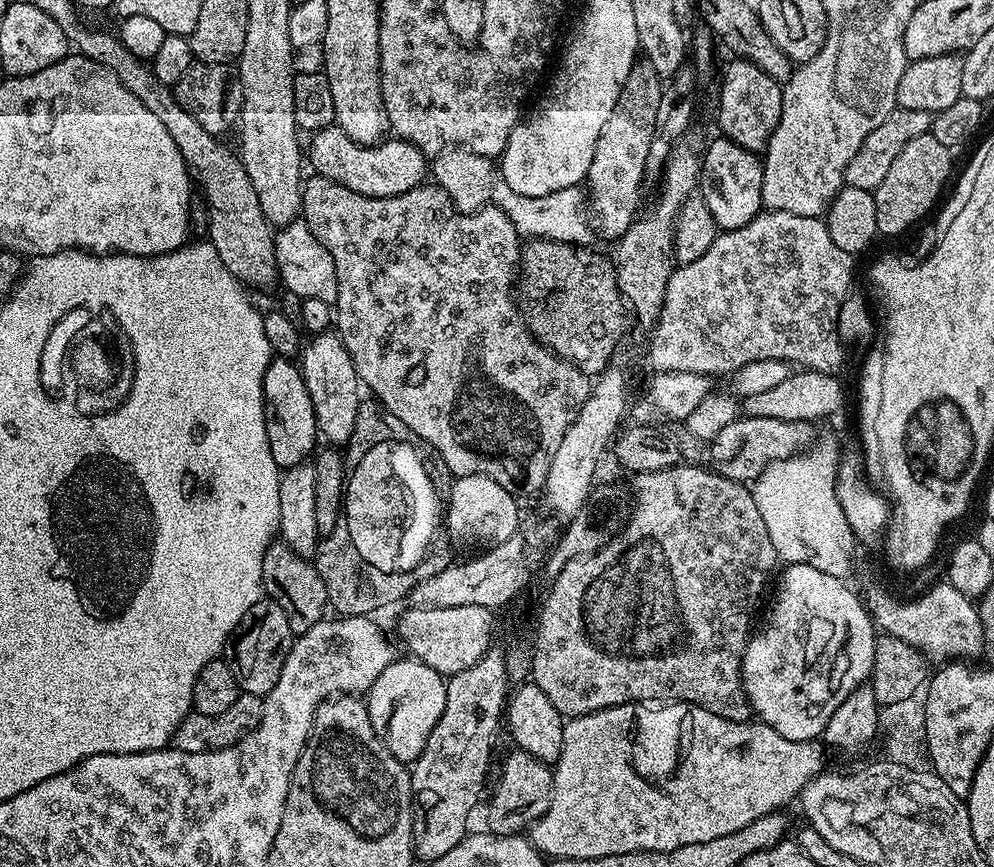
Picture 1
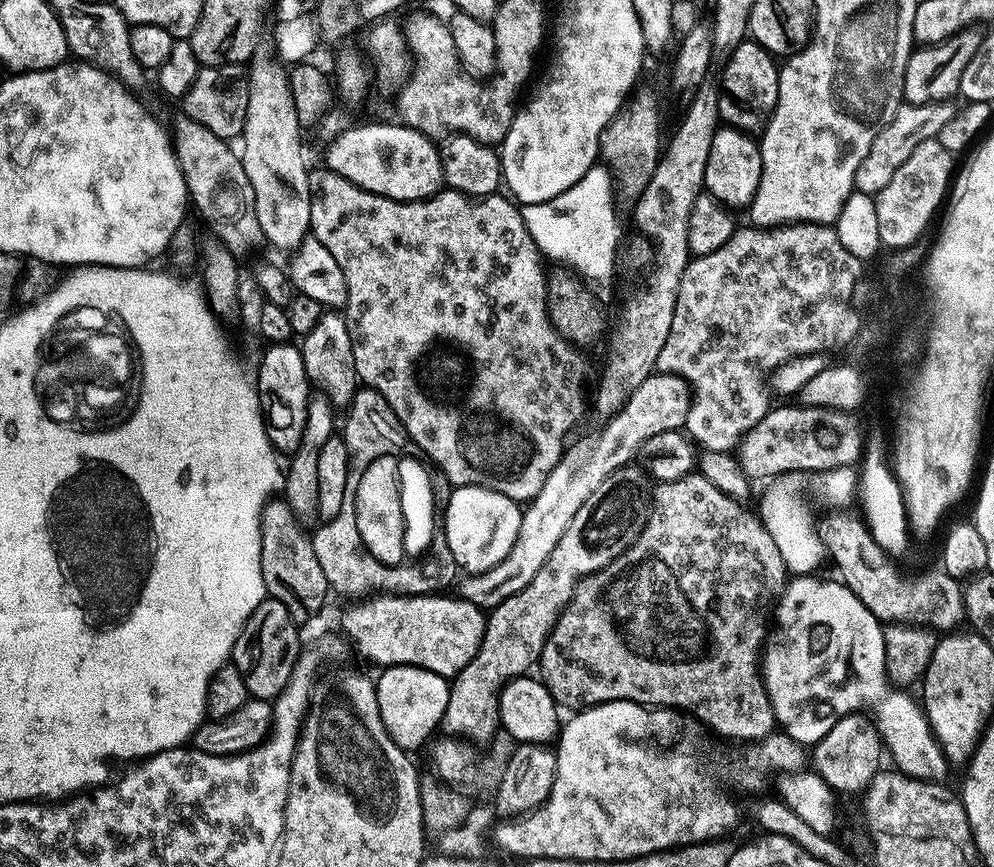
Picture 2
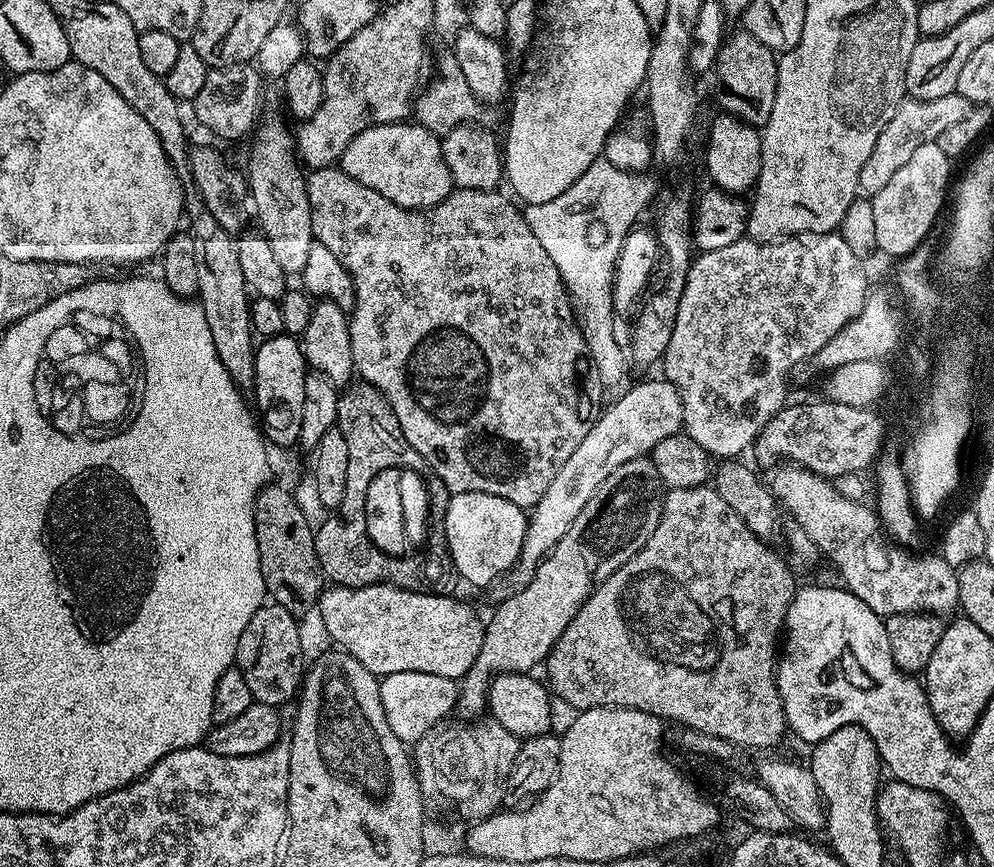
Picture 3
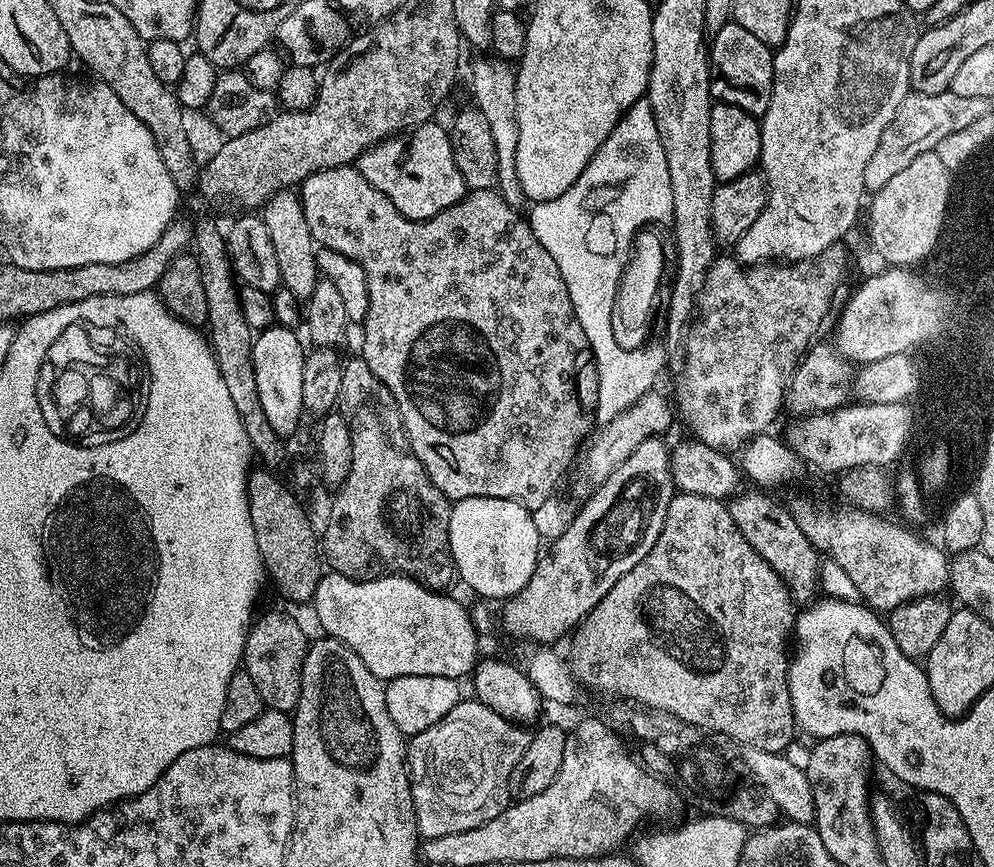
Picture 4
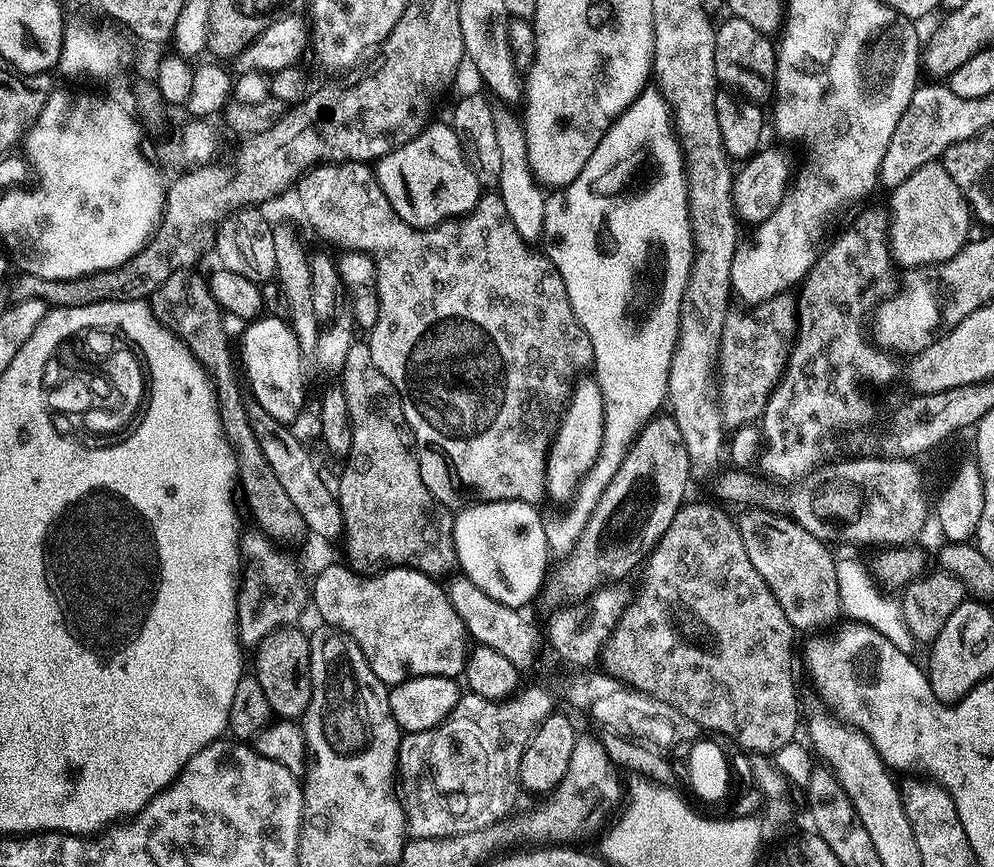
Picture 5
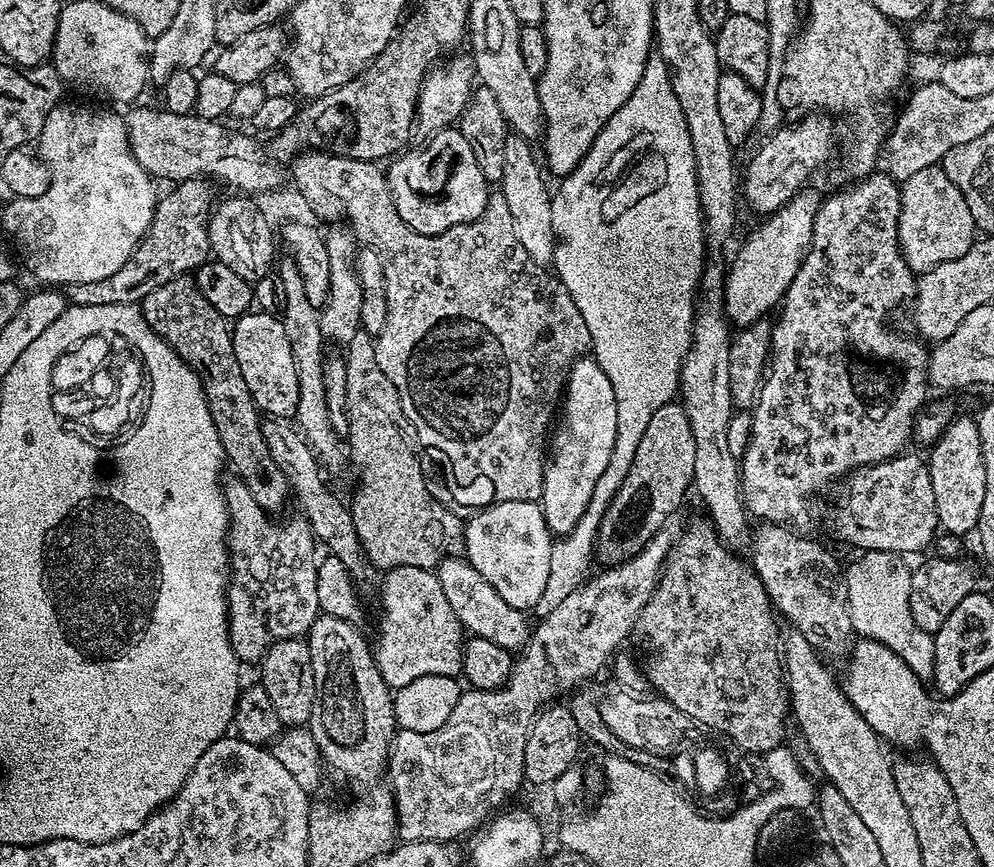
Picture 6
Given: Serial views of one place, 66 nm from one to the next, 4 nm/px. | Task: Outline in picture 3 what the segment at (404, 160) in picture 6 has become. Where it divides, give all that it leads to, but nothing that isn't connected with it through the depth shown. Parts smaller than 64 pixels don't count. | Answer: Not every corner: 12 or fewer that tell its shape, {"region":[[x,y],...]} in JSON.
{"region":[[373,124],[340,155],[354,182],[403,208],[454,191],[441,137]]}

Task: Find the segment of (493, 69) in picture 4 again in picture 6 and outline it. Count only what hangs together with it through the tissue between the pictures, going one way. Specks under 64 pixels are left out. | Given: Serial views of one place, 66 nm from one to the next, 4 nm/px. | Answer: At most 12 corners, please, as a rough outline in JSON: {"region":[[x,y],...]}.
{"region":[[509,134],[498,192],[518,242],[553,263],[552,198],[527,136]]}

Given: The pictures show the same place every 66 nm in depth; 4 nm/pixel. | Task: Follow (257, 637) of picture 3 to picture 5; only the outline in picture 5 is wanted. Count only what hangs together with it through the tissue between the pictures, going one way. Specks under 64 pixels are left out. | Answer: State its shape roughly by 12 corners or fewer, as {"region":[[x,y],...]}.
{"region":[[299,627],[255,645],[254,675],[273,713],[300,718],[312,697]]}

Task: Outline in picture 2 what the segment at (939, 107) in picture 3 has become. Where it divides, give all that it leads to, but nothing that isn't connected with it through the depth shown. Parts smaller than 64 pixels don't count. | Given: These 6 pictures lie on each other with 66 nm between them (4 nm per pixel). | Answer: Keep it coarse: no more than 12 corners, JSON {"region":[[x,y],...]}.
{"region":[[955,103],[901,104],[854,174],[875,197],[922,142],[935,140]]}

